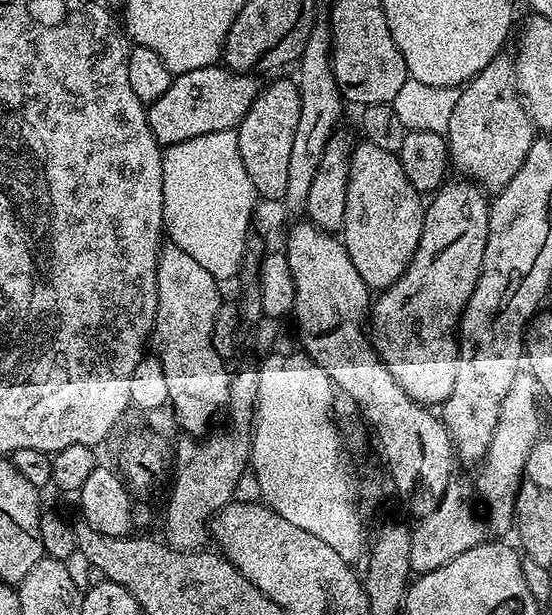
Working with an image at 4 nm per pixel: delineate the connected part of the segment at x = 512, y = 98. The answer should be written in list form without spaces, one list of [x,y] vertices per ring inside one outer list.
[[[509,56],[492,58],[488,67],[481,69],[471,81],[466,82],[460,99],[456,99],[456,111],[452,111],[452,119],[448,119],[444,136],[450,151],[450,165],[458,168],[463,178],[477,183],[486,191],[497,191],[512,183],[512,175],[520,171],[520,163],[524,163],[524,155],[528,155],[528,147],[532,147],[536,126],[519,94],[518,83],[514,79],[514,62]]]

